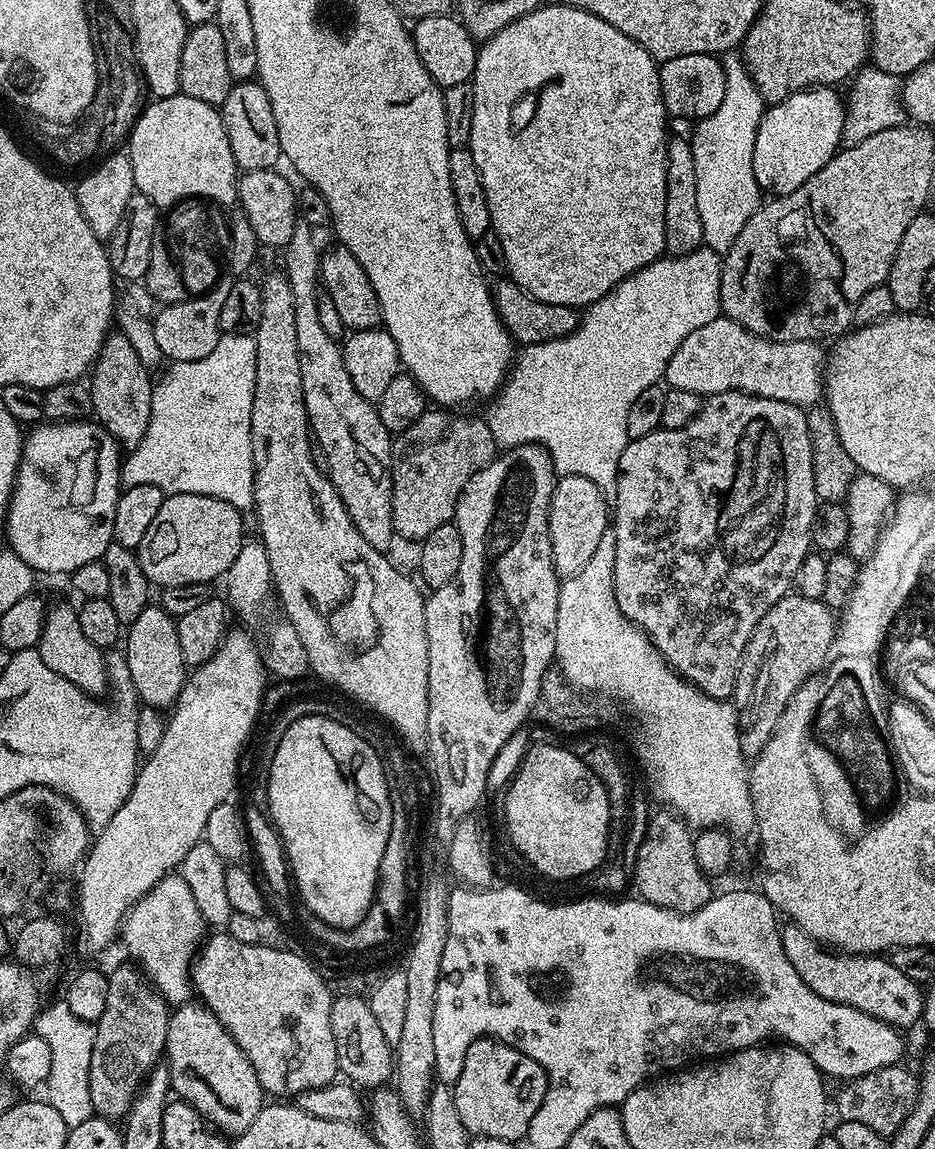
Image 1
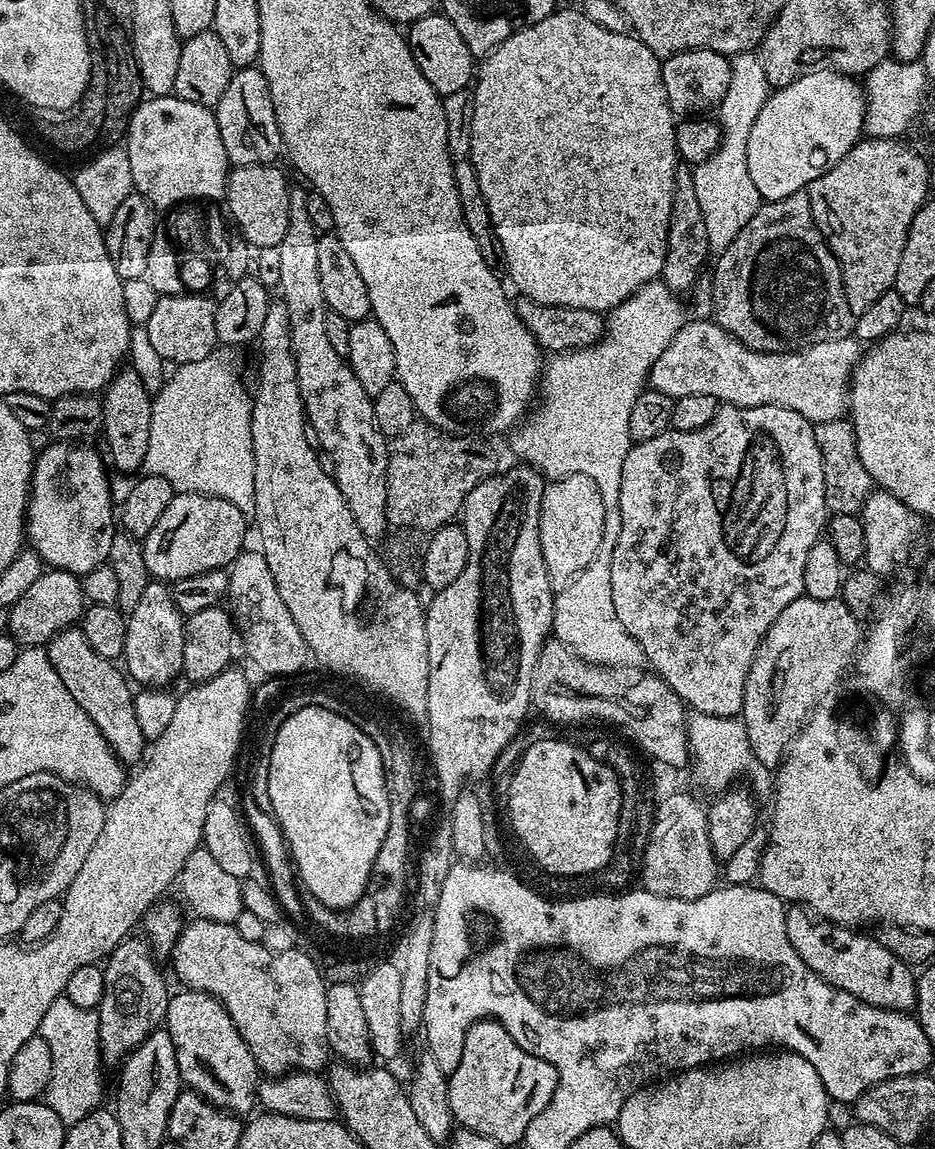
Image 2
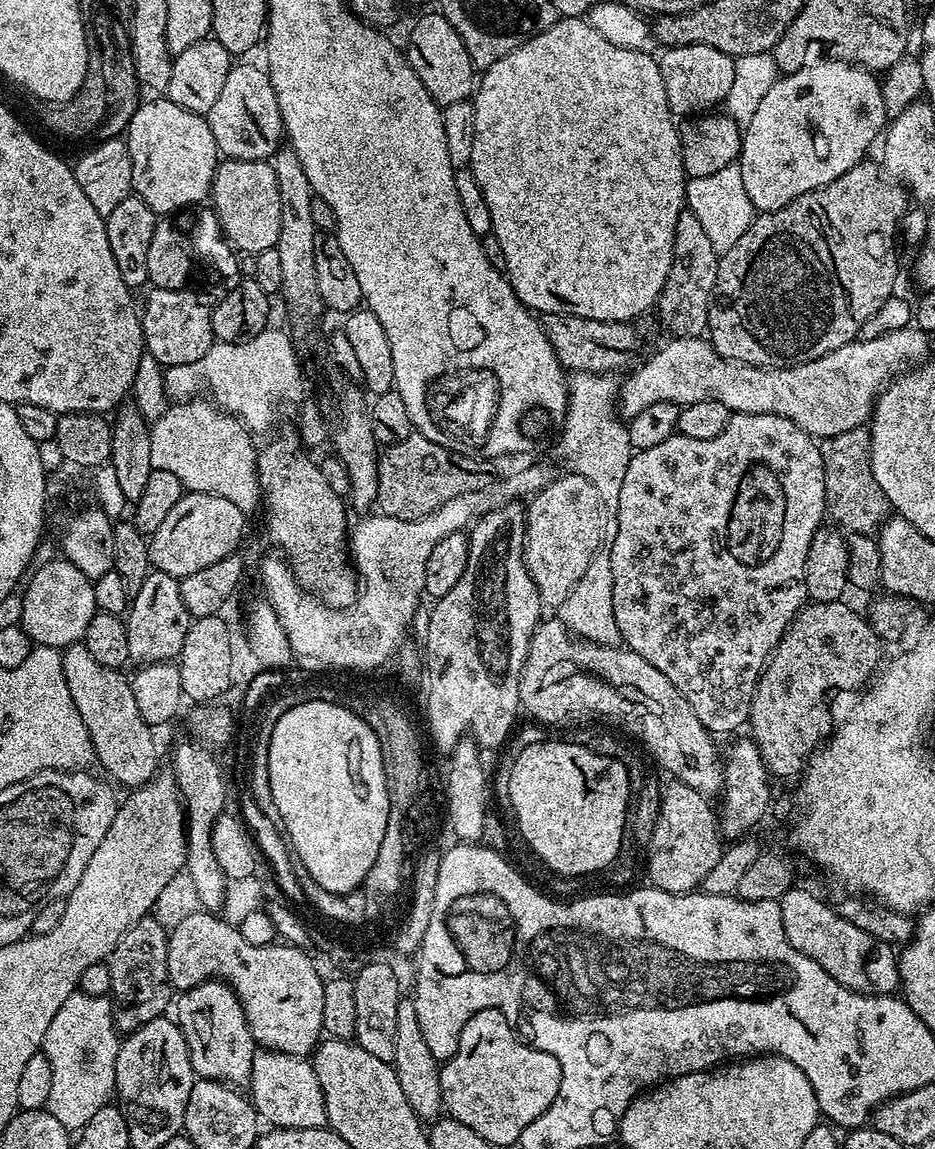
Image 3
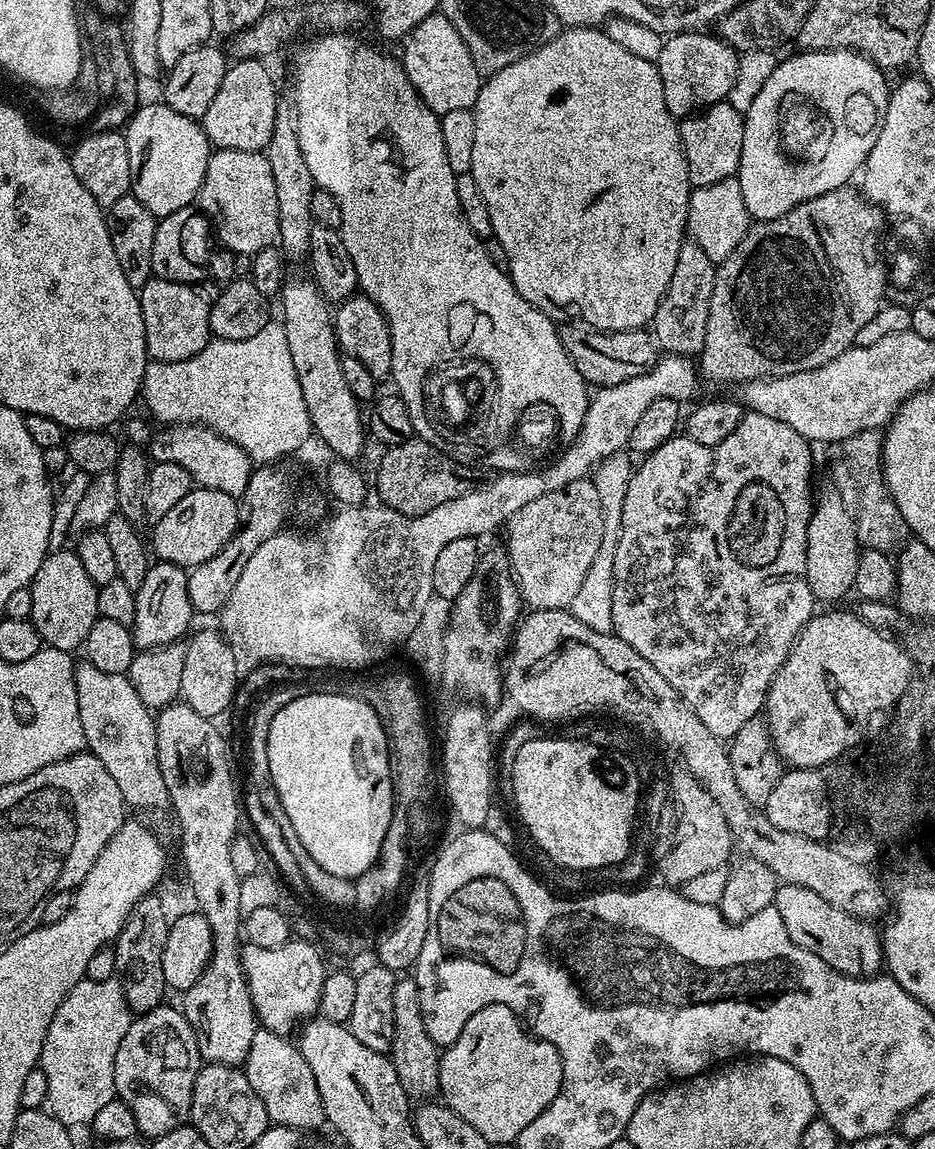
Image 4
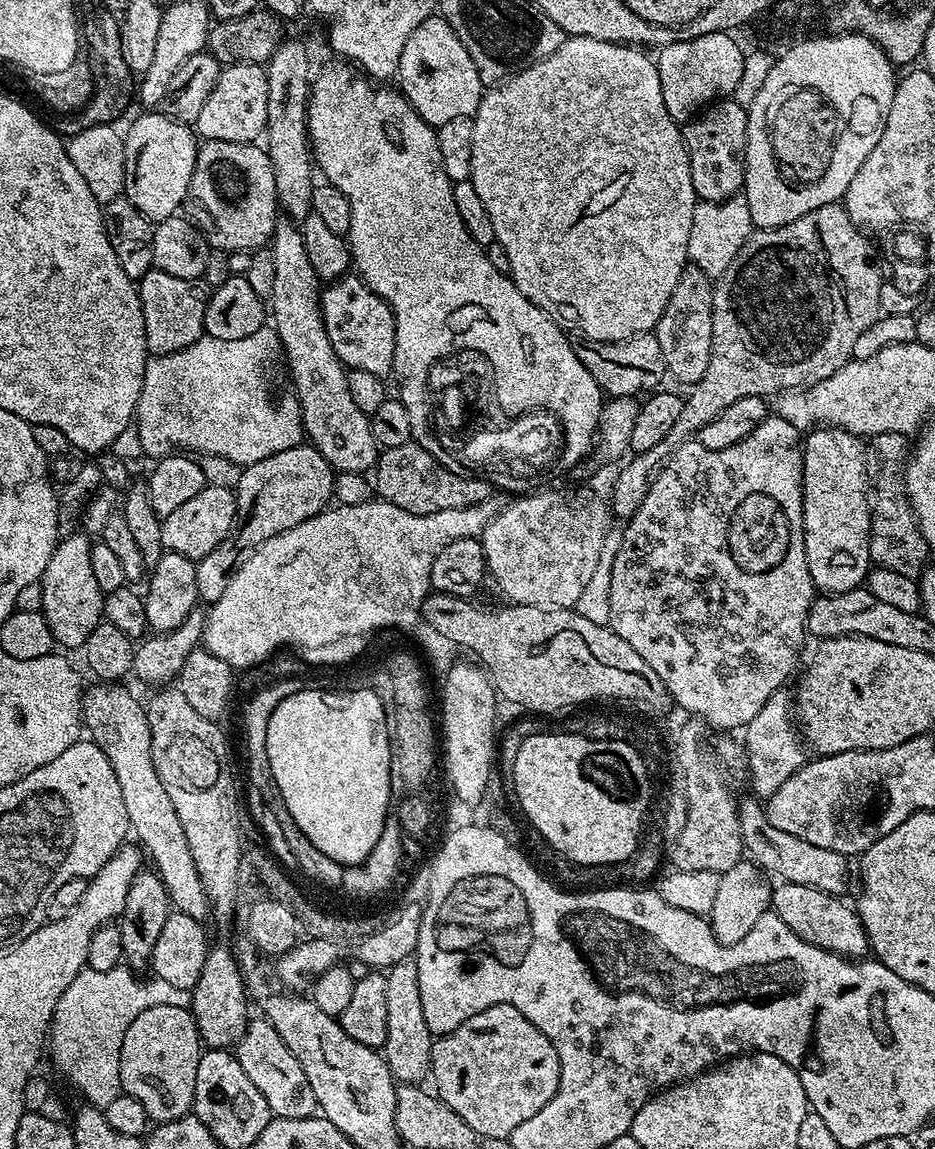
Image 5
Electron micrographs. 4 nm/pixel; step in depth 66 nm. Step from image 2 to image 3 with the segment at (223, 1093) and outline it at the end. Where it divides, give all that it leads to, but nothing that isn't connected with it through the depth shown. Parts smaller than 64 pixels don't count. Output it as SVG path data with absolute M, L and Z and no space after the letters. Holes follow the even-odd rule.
M219 978L206 980L193 988L183 989L175 997L174 1012L175 1008L174 1019L186 1038L192 1071L197 1077L233 1086L247 1085L258 1045L250 1034L246 1014L235 990Z

